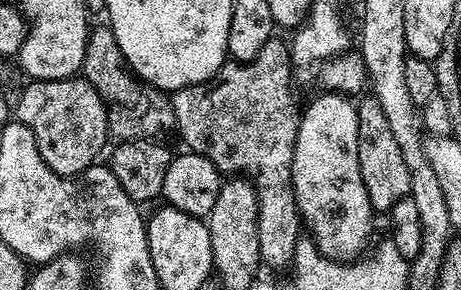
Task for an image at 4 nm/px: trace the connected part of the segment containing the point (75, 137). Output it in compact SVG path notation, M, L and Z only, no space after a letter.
M81 76L60 80L33 80L25 83L18 98L17 121L30 127L44 164L52 172L77 176L83 170L95 165L98 153L107 149L106 106L92 84Z

